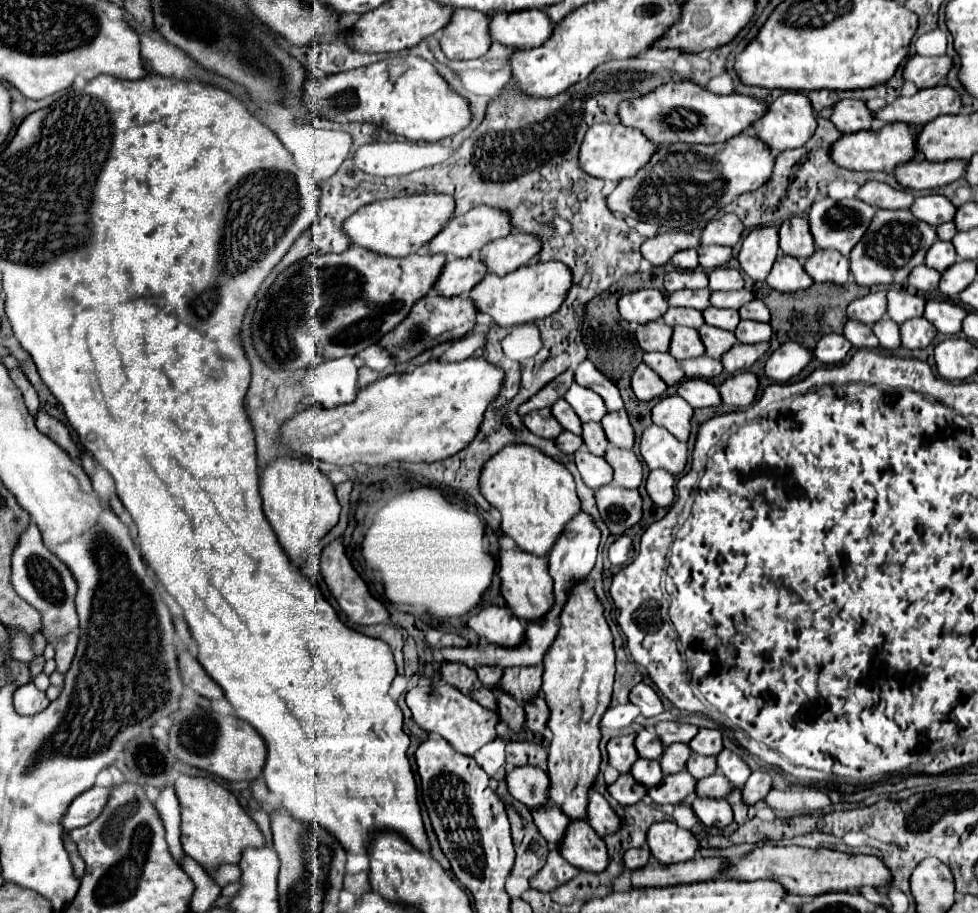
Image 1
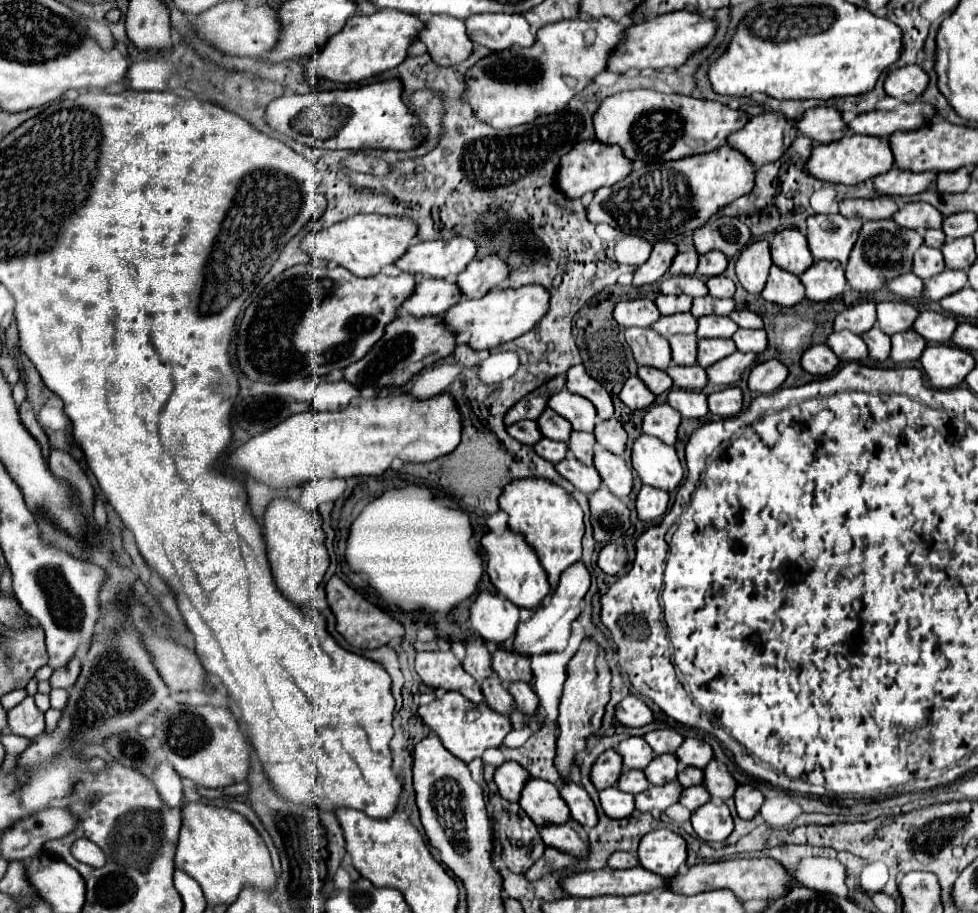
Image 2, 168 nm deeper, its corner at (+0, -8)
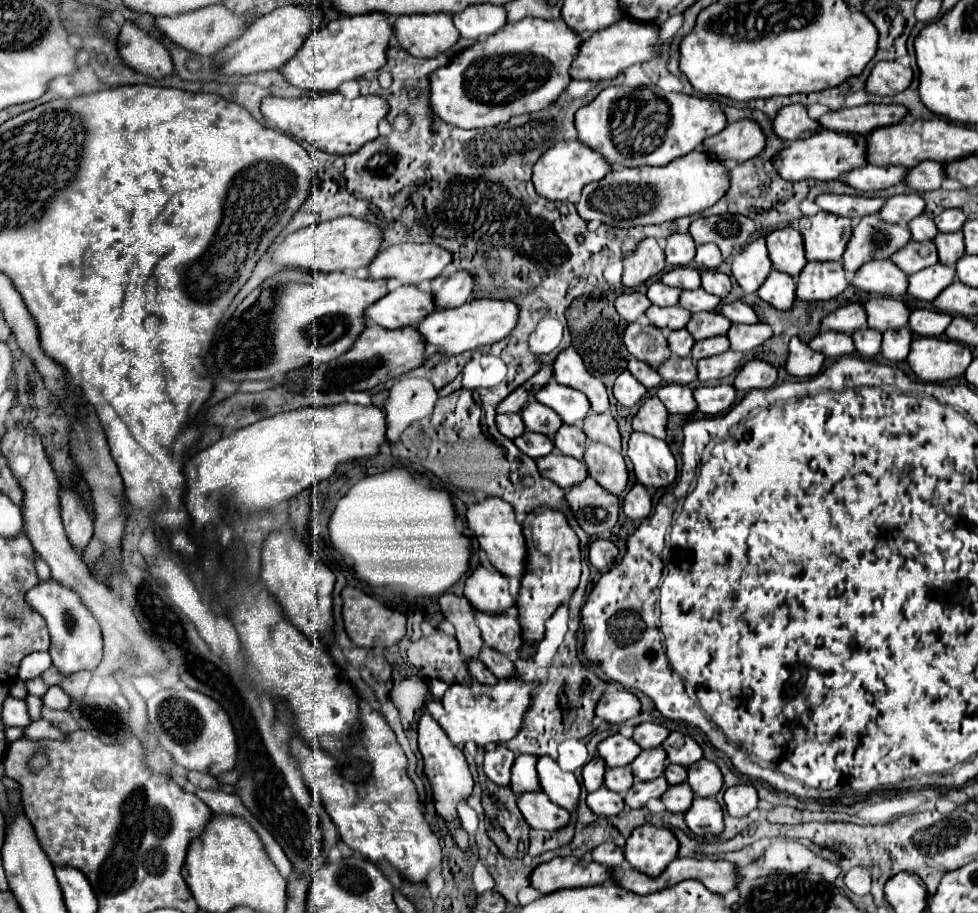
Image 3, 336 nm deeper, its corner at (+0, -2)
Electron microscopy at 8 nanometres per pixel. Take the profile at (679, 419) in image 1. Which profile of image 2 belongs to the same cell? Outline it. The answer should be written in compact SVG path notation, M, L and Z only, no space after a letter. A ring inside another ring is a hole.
M652 404L642 420L642 432L660 438L666 444L674 444L680 420L680 412L676 412L668 404Z

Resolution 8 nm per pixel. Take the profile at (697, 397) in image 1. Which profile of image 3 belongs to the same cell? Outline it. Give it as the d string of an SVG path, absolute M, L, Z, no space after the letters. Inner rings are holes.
M662 384L658 388L658 398L670 414L692 414L698 408L692 388L686 384Z

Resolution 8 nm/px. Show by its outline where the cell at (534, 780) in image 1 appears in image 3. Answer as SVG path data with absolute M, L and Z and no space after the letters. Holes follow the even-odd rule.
M498 746L496 750L492 752L486 752L486 758L484 758L484 772L486 776L498 784L498 786L508 786L510 784L510 768L516 760L516 754L508 748L502 748Z

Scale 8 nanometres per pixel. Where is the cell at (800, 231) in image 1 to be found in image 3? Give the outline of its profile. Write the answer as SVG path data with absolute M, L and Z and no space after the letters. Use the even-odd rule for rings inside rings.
M786 226L782 230L770 232L766 236L766 244L768 244L768 252L774 268L790 274L792 278L798 278L802 268L808 264L802 234Z

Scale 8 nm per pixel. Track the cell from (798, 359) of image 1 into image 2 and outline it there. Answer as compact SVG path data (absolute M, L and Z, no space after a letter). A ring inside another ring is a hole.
M768 360L762 364L756 364L748 374L748 388L750 392L758 394L772 394L782 386L782 382L788 376L788 368L780 364L778 360Z

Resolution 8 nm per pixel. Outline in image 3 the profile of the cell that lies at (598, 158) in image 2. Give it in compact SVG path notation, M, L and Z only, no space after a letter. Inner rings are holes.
M566 140L552 146L536 162L532 182L536 192L540 192L540 196L546 196L548 200L568 200L572 196L578 196L584 184L602 180L608 172L612 172L612 164L608 164L608 160L600 152L594 152L580 140Z

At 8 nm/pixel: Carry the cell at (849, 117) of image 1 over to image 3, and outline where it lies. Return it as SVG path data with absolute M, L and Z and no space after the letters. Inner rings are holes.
M790 104L778 112L774 120L774 130L782 140L792 142L820 132L820 122L808 116L804 104Z

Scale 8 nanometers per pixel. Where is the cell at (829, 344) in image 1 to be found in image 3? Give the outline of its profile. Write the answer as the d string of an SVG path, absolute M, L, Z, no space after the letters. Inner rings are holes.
M798 336L790 340L790 354L786 362L788 374L796 378L812 378L822 370L824 358L820 352L812 350L806 342L802 342Z

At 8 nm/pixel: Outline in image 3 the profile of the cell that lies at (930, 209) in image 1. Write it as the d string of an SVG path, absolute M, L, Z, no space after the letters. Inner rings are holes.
M902 194L892 196L880 210L882 220L888 220L892 224L908 224L916 216L926 212L926 204L918 194Z

